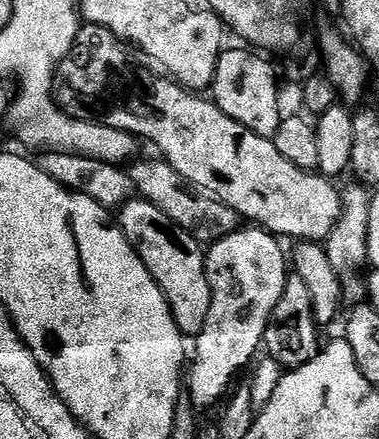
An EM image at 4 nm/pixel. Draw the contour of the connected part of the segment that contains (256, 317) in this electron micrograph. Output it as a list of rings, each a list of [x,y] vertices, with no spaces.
[[[245,228],[233,230],[219,242],[209,243],[205,251],[206,275],[212,292],[212,304],[208,308],[208,320],[204,328],[193,339],[192,357],[189,359],[188,373],[184,378],[185,393],[187,395],[190,393],[188,401],[198,412],[216,405],[218,401],[221,403],[231,393],[235,385],[234,377],[250,361],[251,363],[255,361],[254,353],[263,345],[270,317],[276,308],[276,300],[280,300],[288,277],[288,254],[287,251],[286,254],[282,251],[281,244],[283,243],[268,230],[246,229],[250,230],[245,230]]]

